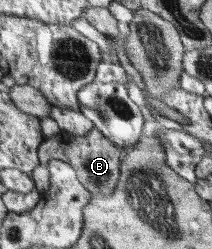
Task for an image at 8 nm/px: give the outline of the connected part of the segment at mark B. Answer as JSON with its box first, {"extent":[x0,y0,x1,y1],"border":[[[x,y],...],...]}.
{"extent":[32,128,122,197],"border":[[[92,128],[85,136],[60,133],[42,140],[38,147],[38,161],[40,165],[33,171],[32,176],[37,183],[37,189],[43,193],[51,188],[49,162],[62,160],[72,164],[76,168],[79,180],[93,193],[93,195],[105,195],[108,197],[115,193],[116,186],[121,178],[122,151],[111,139],[108,139],[98,128]]]}

